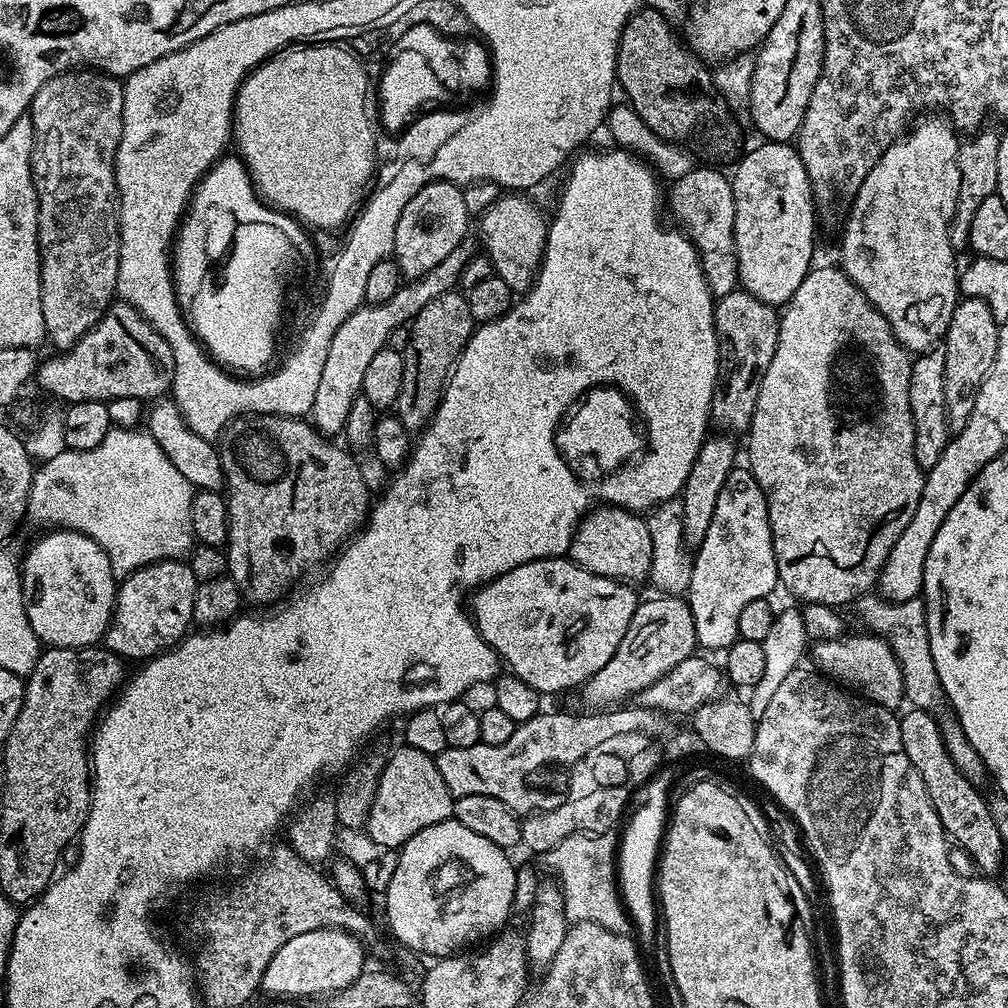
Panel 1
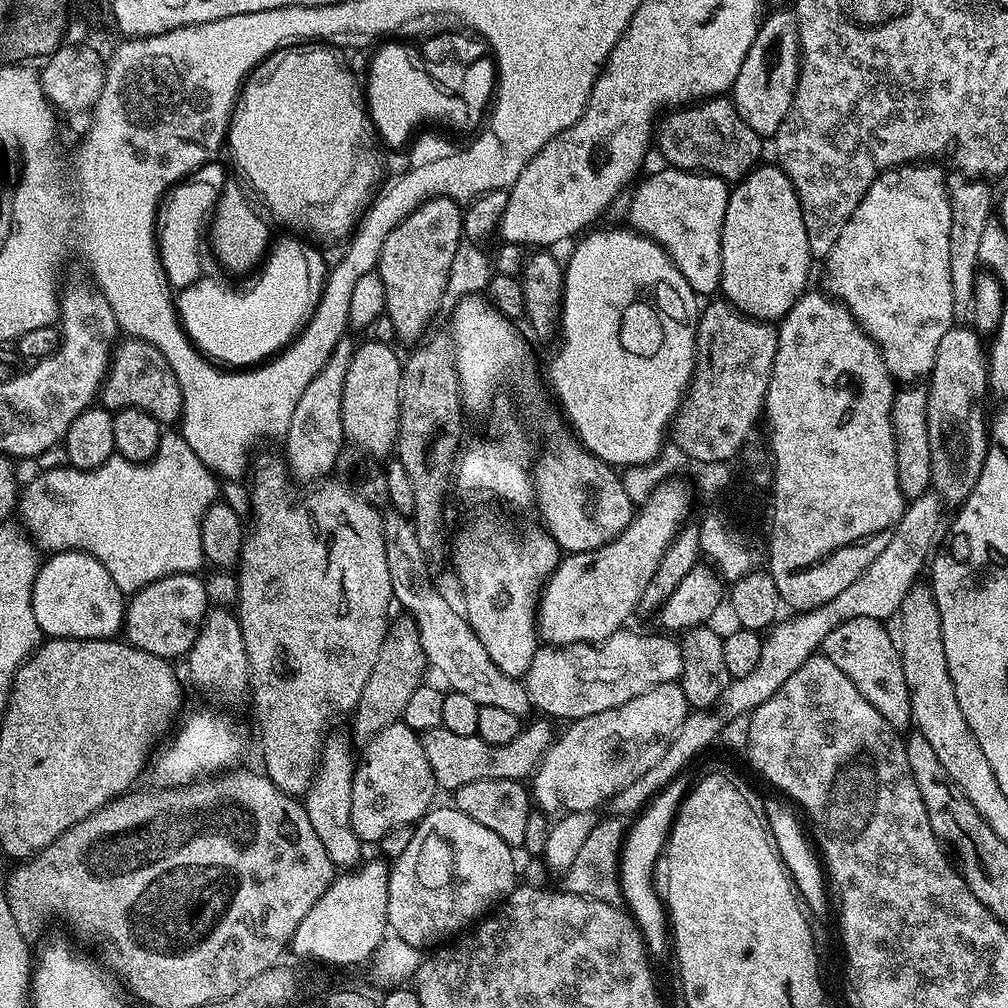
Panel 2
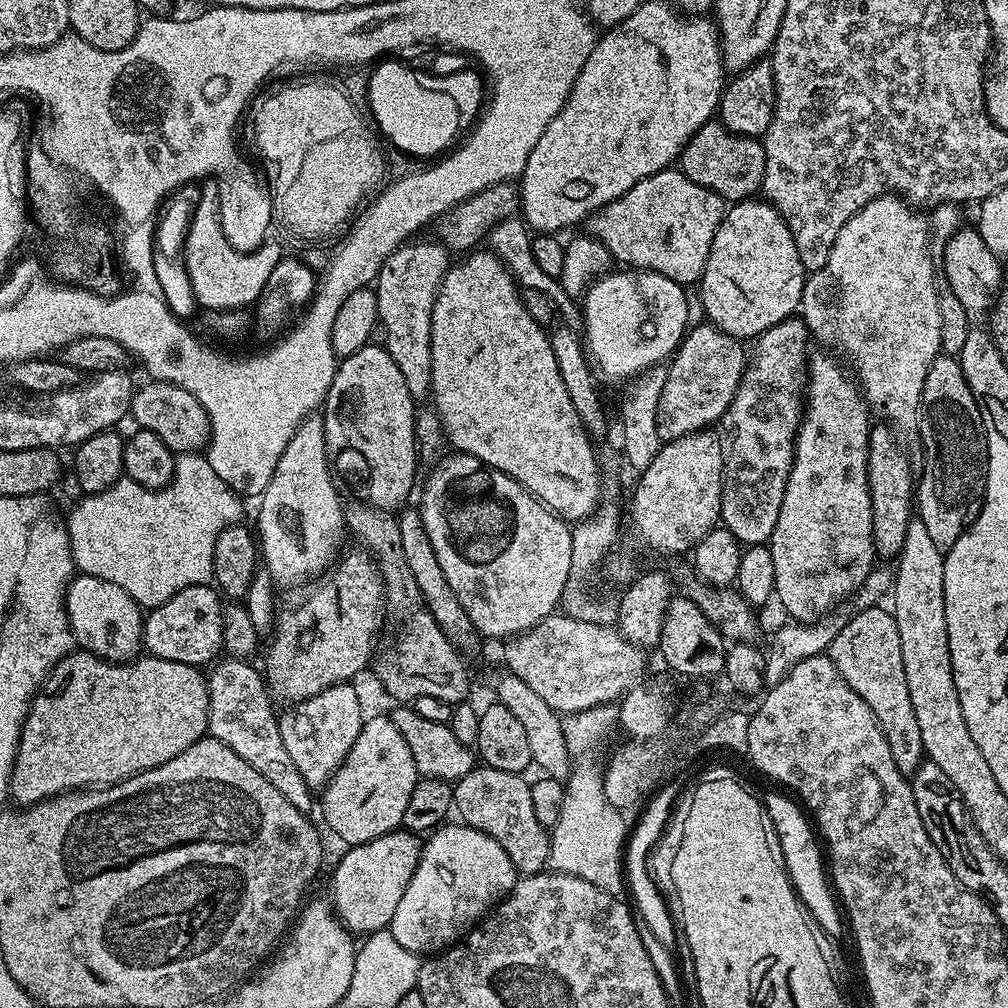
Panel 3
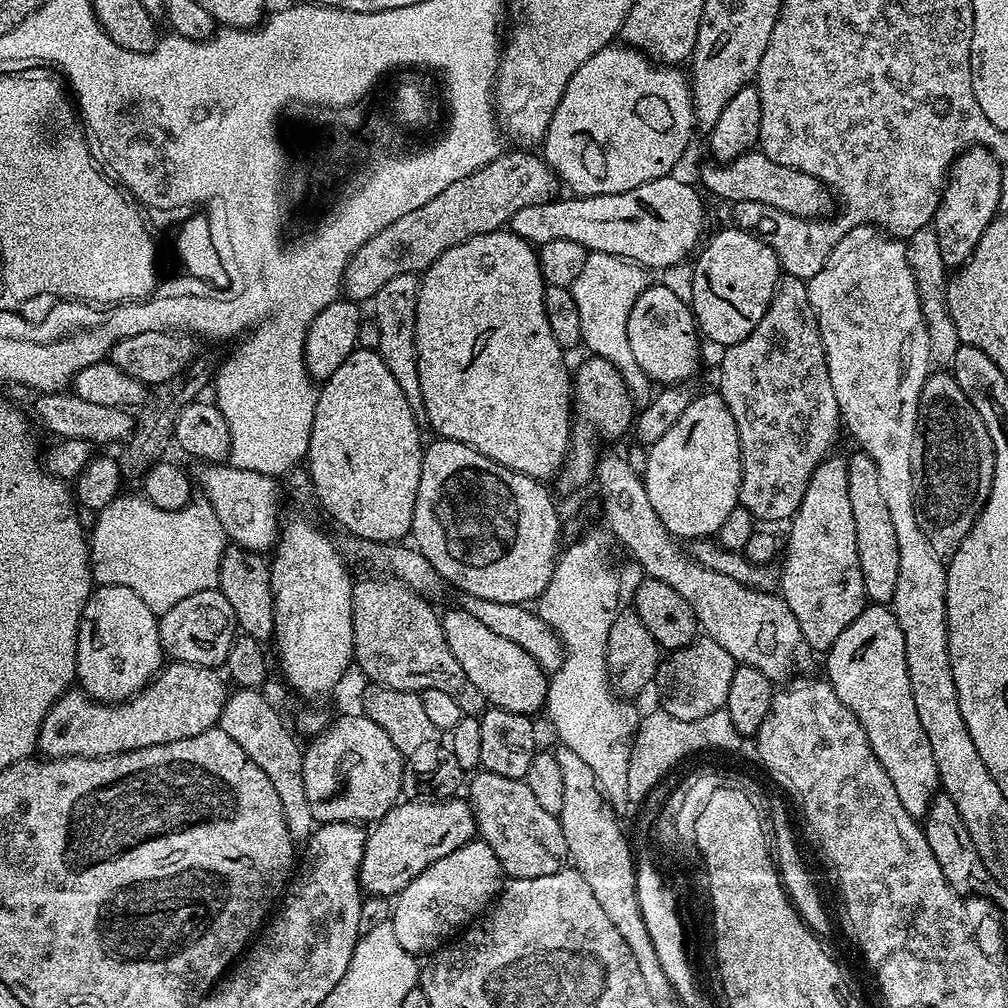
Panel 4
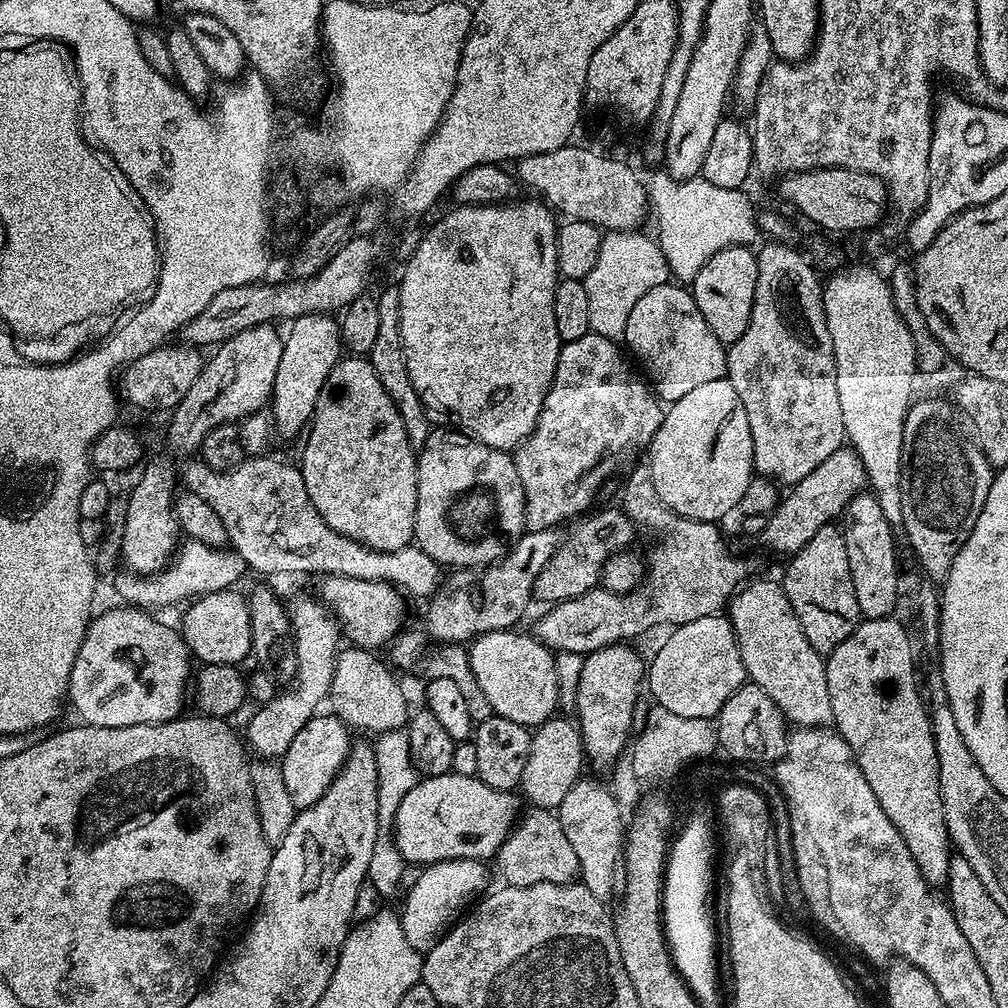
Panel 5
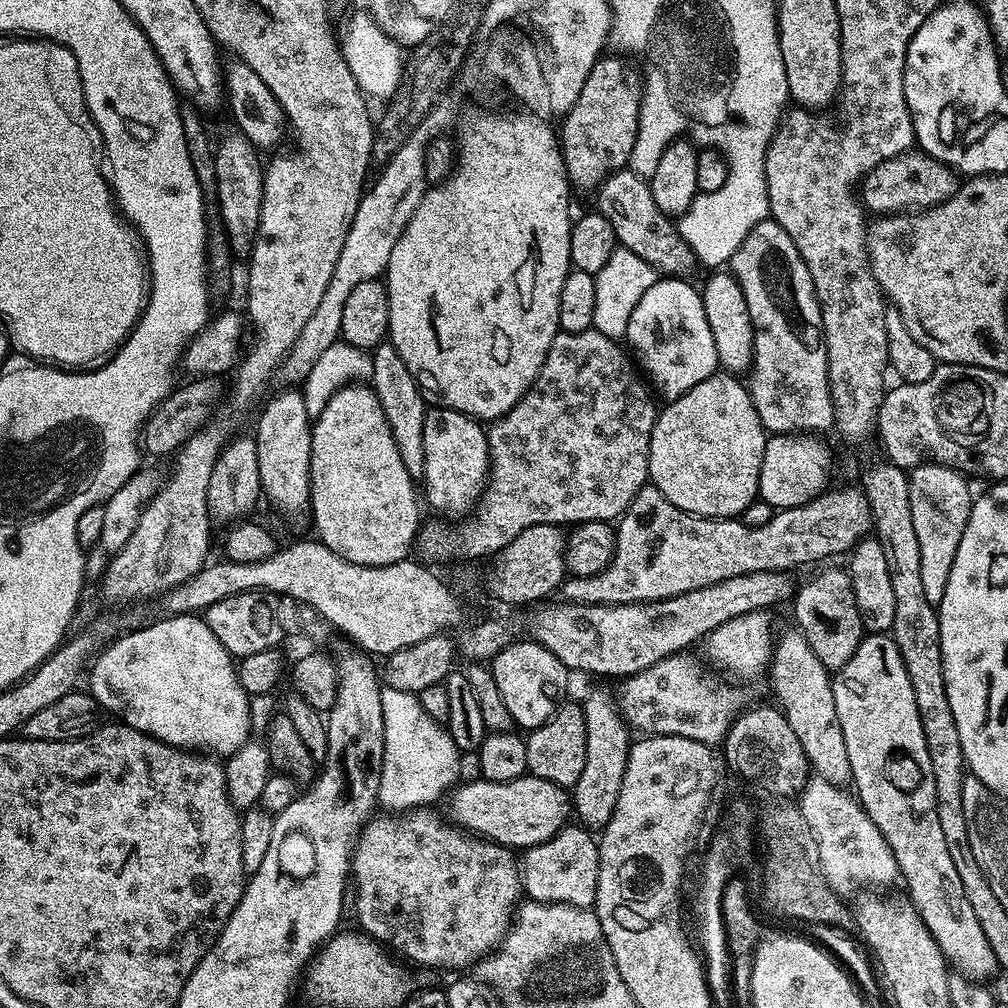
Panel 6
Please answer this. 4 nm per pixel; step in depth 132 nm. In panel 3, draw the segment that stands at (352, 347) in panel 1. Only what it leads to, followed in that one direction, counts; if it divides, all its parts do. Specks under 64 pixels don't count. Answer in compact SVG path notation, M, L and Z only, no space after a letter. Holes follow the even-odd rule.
M309 414L300 423L298 430L294 430L290 442L286 442L286 450L282 450L282 458L278 458L278 466L274 466L270 486L266 486L266 490L258 498L260 509L256 512L256 524L254 523L255 531L258 533L258 548L262 553L263 567L268 569L277 585L307 585L323 576L333 563L337 555L336 543L346 536L346 525L344 504L336 493L336 484L332 481L332 476L334 477L334 472L330 467L326 450L323 415Z

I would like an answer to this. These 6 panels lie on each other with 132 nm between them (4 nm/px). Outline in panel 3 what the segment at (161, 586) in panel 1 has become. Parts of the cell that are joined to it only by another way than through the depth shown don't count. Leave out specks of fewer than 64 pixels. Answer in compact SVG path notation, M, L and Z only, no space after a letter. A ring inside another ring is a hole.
M208 584L186 586L186 590L174 594L174 598L170 598L161 608L151 609L145 615L143 647L151 655L166 658L170 662L211 665L224 647L223 610L221 593L215 587Z

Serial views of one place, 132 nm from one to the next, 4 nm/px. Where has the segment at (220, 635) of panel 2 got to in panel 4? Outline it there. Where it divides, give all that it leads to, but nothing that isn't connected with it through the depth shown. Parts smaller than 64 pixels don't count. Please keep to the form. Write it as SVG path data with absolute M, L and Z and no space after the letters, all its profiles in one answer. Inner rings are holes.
M237 687L229 695L218 727L226 730L226 734L230 734L230 738L234 738L234 742L238 742L238 746L242 746L242 750L246 750L246 754L258 762L262 770L266 770L266 778L270 778L270 783L282 801L282 814L286 814L286 826L293 841L304 842L317 827L310 802L306 798L306 785L302 780L304 753L301 745L296 745L295 738L288 733L279 710L262 693L254 688Z

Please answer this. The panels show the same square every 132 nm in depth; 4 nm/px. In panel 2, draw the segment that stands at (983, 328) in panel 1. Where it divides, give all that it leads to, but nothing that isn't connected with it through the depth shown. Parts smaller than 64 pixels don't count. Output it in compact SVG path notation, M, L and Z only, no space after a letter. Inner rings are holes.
M953 326L948 329L946 334L942 334L942 342L938 342L938 350L934 354L934 366L932 367L930 375L926 380L926 387L928 389L928 405L926 406L926 434L930 440L930 474L932 475L932 482L930 485L931 491L939 496L945 505L953 504L959 506L963 504L964 499L968 497L974 490L974 482L978 482L978 474L982 474L982 466L984 465L984 456L988 453L988 440L986 439L986 426L982 424L980 418L980 399L983 398L984 392L988 388L988 365L986 363L984 352L980 350L981 337L977 335L971 327L959 328Z

